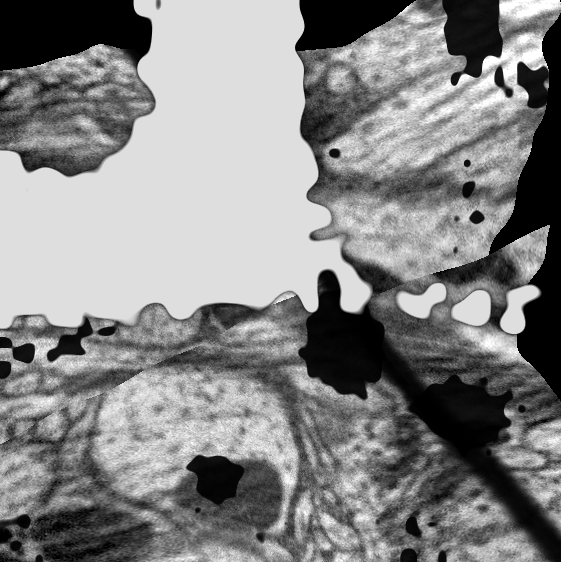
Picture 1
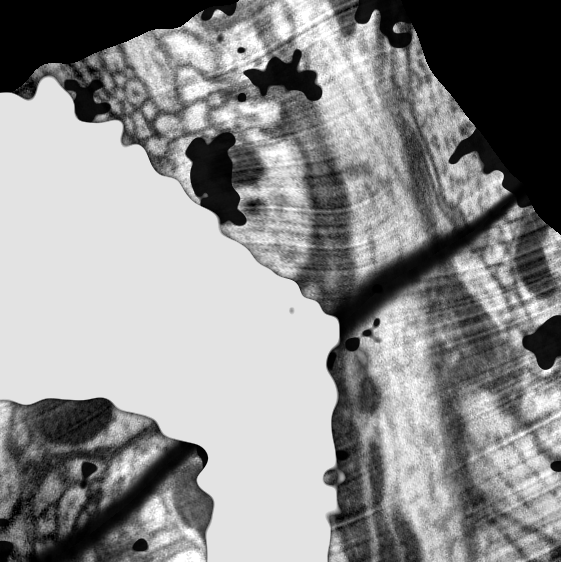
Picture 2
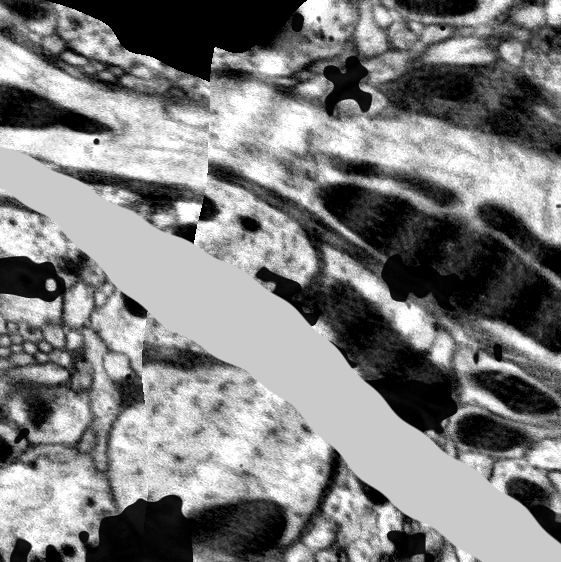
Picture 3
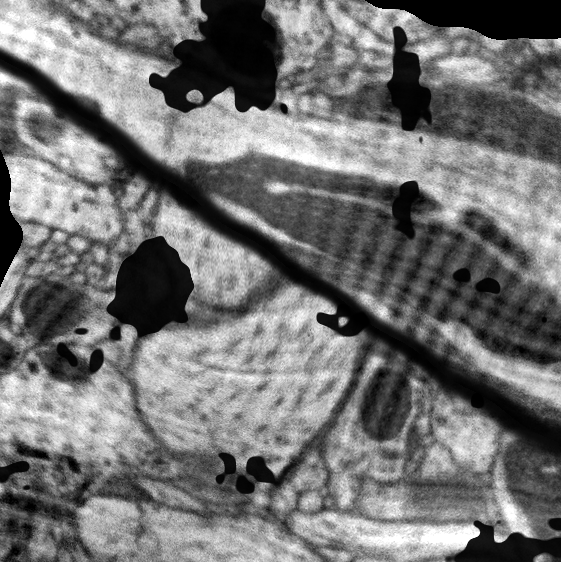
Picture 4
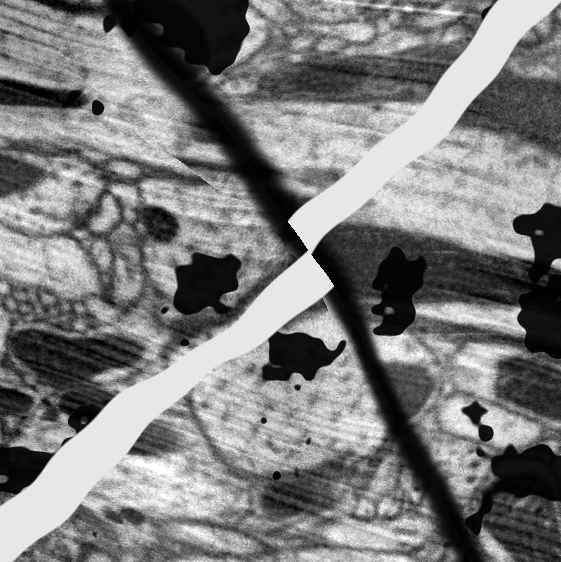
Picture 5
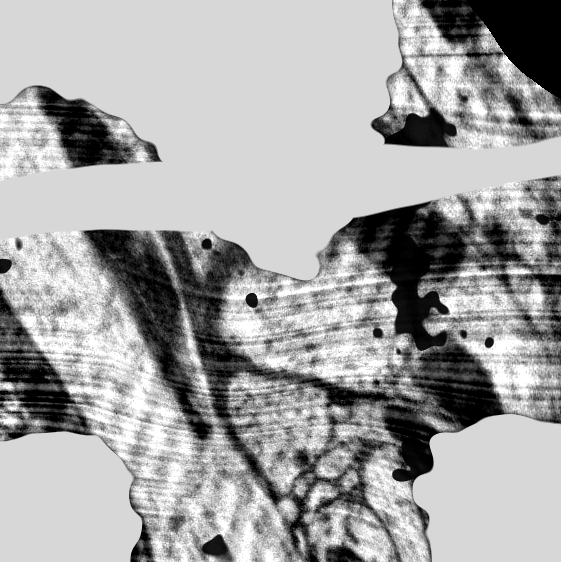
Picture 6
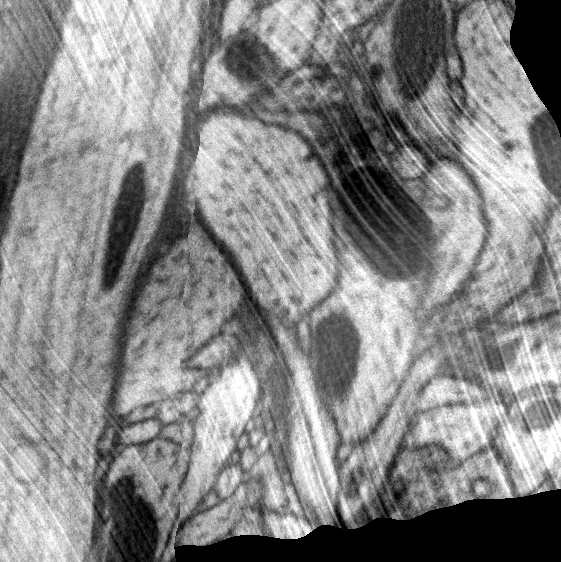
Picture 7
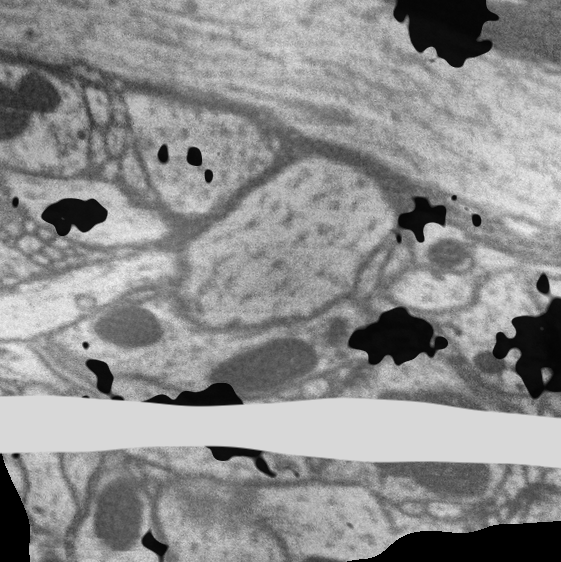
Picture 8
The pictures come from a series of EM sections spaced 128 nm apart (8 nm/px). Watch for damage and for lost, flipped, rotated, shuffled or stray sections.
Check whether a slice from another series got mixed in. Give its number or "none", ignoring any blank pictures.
none

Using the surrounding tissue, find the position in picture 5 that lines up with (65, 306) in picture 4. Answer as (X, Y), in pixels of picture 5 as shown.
(66, 355)

